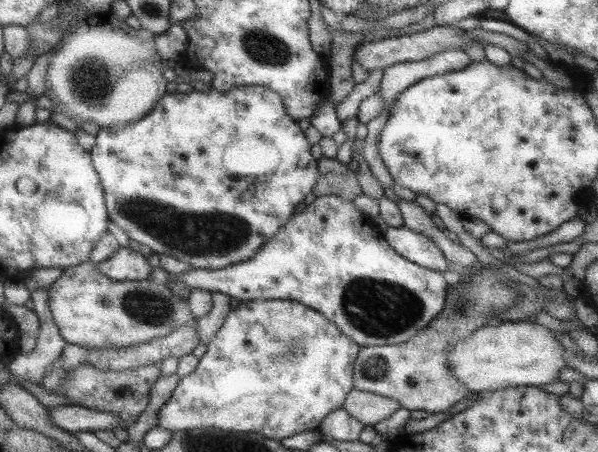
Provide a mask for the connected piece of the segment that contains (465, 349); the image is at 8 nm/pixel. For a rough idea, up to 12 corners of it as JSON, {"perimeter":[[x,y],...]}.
{"perimeter":[[538,322],[485,325],[449,347],[468,391],[546,386],[566,348]]}

